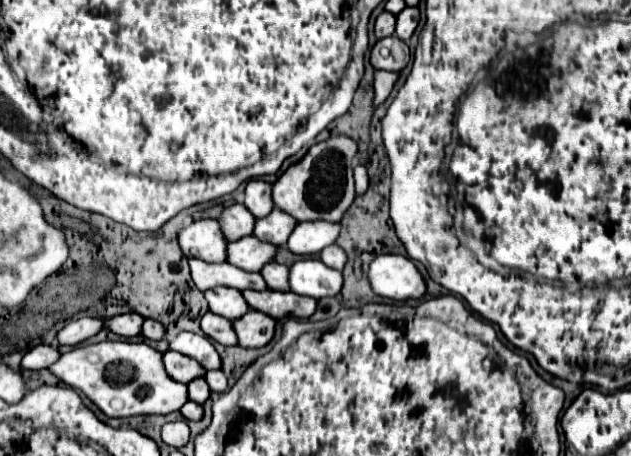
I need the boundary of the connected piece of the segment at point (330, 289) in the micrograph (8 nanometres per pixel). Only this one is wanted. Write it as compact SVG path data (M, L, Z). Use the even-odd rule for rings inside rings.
M306 258L290 268L290 288L296 294L316 300L336 296L342 290L342 272L328 268L320 260Z

